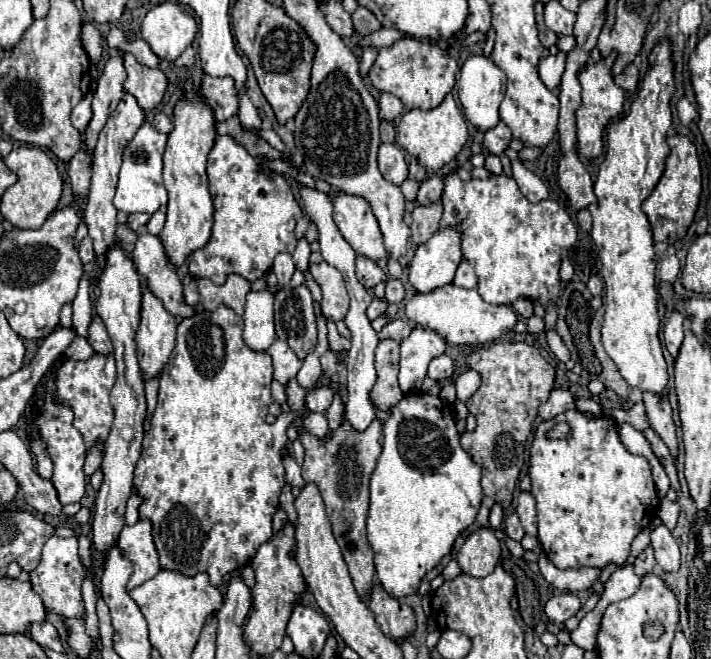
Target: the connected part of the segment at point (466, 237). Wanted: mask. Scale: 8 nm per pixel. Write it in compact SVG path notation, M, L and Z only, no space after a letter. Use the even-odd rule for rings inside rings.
M457 172L445 176L443 190L443 216L441 230L457 228L461 236L461 254L475 268L479 284L477 290L481 298L489 304L511 304L515 298L531 298L539 300L543 306L549 300L557 300L559 296L559 264L561 258L569 252L569 248L577 242L577 228L571 222L569 214L553 200L531 204L519 190L515 179L501 174L491 175L485 180L470 179L463 181Z

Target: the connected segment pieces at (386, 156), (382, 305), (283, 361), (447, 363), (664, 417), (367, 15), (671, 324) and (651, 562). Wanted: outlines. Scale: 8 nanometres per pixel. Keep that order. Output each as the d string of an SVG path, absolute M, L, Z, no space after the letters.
M381 144L379 146L379 170L385 176L385 180L399 186L407 178L407 164L405 164L403 150L395 144Z
M373 298L373 302L371 302L369 308L367 308L369 320L375 320L377 316L381 316L381 314L385 314L385 312L387 312L387 300L385 300L385 298Z
M275 340L269 348L267 354L273 358L273 378L285 386L289 380L293 380L301 368L301 360L295 356L295 352L283 342Z
M445 354L439 356L439 358L435 358L435 360L431 360L427 376L433 378L433 380L437 380L437 382L441 382L445 378L451 378L453 376L453 360L449 356L445 356Z
M643 392L643 404L647 408L651 428L661 436L661 440L667 444L671 454L677 456L677 436L675 436L669 402L661 400L661 396L657 396L655 392Z
M359 6L359 8L351 14L351 18L353 18L355 30L357 30L361 36L369 36L369 34L373 34L375 30L381 28L381 22L379 22L367 8L361 8L361 6Z
M681 312L671 314L671 318L665 324L663 338L665 338L665 346L667 346L669 354L671 354L671 358L677 358L679 348L683 344L683 316L681 316Z
M647 546L635 560L635 574L637 576L645 576L647 572L653 572L655 568L655 556L653 556L653 548Z

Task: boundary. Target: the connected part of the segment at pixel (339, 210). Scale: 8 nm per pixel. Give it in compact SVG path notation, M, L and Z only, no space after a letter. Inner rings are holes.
M341 194L339 198L335 198L333 220L343 238L357 254L373 262L387 258L379 224L365 198L349 194Z

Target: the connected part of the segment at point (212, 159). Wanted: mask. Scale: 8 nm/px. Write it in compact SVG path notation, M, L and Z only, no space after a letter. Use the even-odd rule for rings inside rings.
M231 136L217 138L209 152L207 176L215 206L215 224L209 242L191 254L189 274L193 278L209 278L213 284L225 284L229 274L239 274L255 282L271 270L277 254L293 254L297 244L293 228L303 210L287 180L279 174L273 174L271 180L261 174L257 160L243 146L235 144Z

